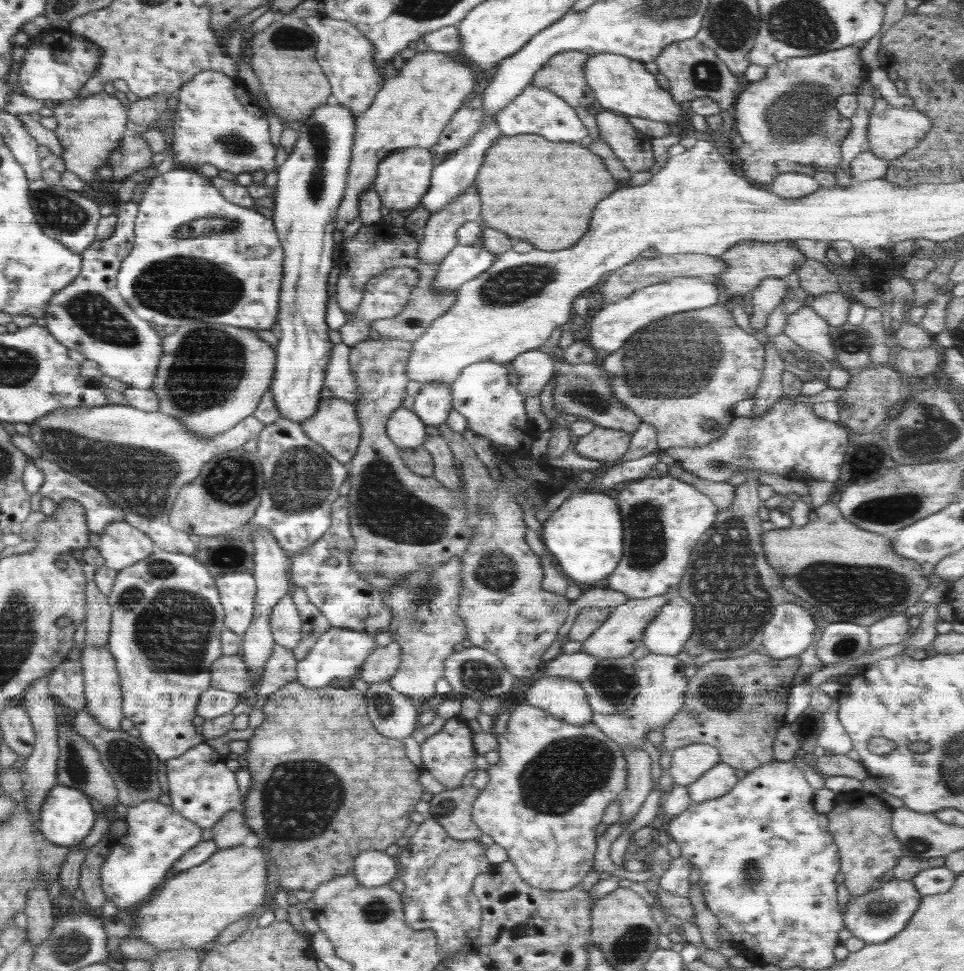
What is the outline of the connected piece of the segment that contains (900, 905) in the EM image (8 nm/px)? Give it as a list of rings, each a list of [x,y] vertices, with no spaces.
[[[888,879],[888,882],[872,887],[866,894],[851,896],[846,904],[843,922],[853,936],[866,944],[886,942],[904,930],[912,915],[918,910],[922,897],[912,881]]]

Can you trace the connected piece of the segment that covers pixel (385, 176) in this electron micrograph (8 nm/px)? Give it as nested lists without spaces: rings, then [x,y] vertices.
[[[426,147],[403,148],[395,151],[380,162],[373,187],[384,207],[390,208],[391,212],[409,213],[418,206],[426,194],[436,162]]]

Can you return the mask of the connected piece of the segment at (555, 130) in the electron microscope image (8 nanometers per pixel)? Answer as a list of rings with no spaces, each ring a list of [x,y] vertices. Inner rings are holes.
[[[532,82],[528,83],[512,102],[508,102],[496,114],[496,125],[498,125],[500,133],[505,136],[534,134],[542,136],[550,142],[580,143],[583,138],[589,136],[589,132],[579,120],[575,108],[568,106],[562,98],[552,94],[550,90],[538,88]]]

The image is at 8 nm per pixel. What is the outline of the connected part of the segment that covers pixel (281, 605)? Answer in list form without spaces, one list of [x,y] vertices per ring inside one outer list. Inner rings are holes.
[[[290,594],[282,598],[270,613],[270,625],[274,643],[294,651],[300,644],[301,619]]]

